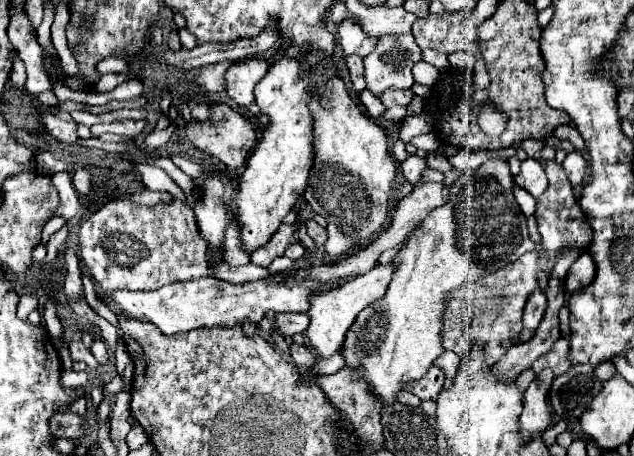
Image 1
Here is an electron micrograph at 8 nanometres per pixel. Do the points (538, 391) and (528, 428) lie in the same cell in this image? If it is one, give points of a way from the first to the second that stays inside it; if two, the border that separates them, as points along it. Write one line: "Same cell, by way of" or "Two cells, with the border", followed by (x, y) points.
Same cell, by way of (539, 410)

